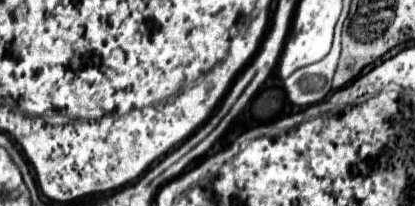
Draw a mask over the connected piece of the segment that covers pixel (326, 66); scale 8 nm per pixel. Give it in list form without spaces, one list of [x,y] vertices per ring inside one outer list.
[[[339,19],[335,27],[335,41],[327,57],[323,57],[319,63],[313,63],[305,69],[299,69],[297,73],[293,73],[283,81],[287,99],[293,105],[303,105],[303,107],[315,105],[333,91],[331,81],[341,55],[341,29],[343,29],[343,19]]]

